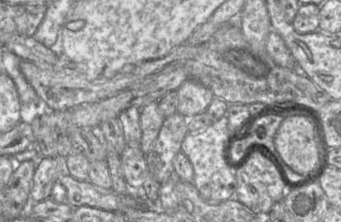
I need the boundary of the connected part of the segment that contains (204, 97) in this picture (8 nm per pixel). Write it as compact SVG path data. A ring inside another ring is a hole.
M191 79L186 80L176 91L177 113L186 119L205 112L215 98L209 88Z

